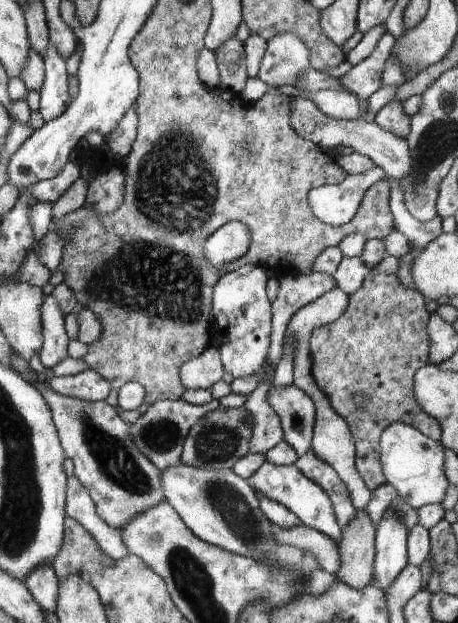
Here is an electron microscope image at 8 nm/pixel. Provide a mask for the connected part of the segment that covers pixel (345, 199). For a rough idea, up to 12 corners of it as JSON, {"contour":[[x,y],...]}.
{"contour":[[377,166],[341,184],[312,189],[309,207],[323,223],[353,219],[369,187]]}

